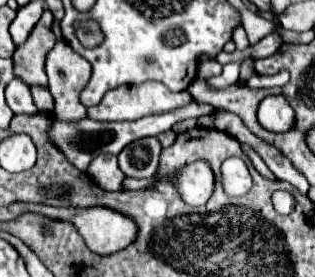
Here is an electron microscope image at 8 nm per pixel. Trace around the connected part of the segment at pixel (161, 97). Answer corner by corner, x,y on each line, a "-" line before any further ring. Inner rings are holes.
145,81
141,85
123,85
113,91
107,91
107,95
101,99
99,105
87,109
87,117
97,119
97,121
135,121
135,119
141,119
147,115
159,115
159,113
167,113
167,111
179,109
179,107
185,107
191,101
193,101
193,97
189,93
171,93
159,81

